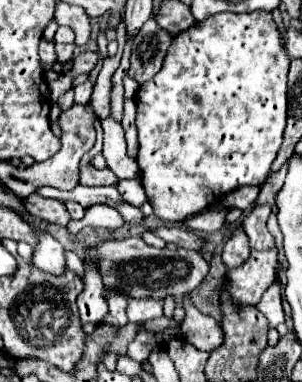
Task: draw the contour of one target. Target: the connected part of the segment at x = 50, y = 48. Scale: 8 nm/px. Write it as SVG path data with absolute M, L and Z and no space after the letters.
M48 41L40 43L40 59L42 59L44 71L48 71L50 65L54 63L54 43L48 43Z

